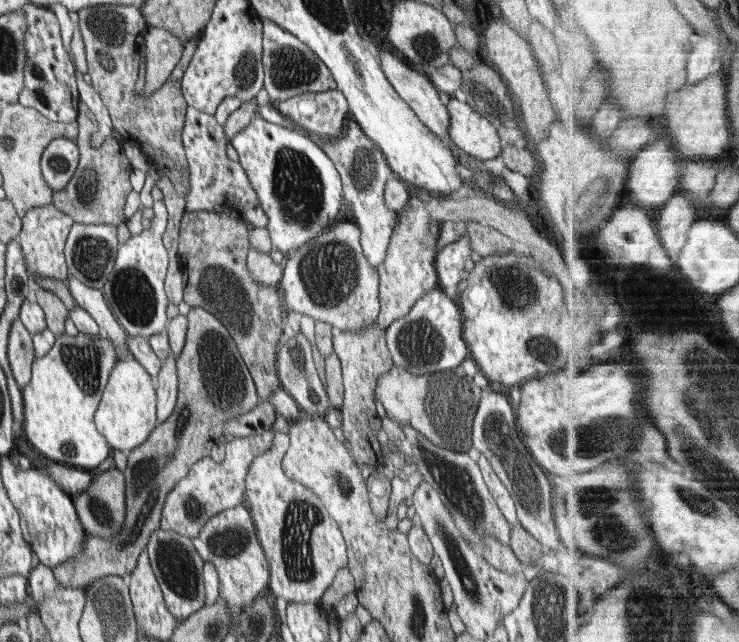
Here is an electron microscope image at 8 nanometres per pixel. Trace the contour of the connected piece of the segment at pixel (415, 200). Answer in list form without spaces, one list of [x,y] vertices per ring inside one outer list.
[[[422,194],[409,198],[407,211],[401,214],[389,242],[384,262],[377,266],[379,274],[380,313],[376,324],[386,330],[397,319],[404,318],[424,294],[436,288],[439,276],[435,267],[441,222],[429,221],[430,215]]]

